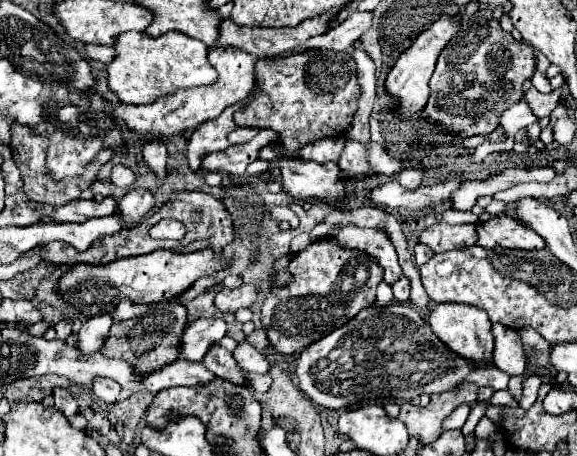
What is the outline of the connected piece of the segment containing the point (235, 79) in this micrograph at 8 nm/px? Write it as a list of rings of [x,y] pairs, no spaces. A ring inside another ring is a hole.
[[[217,47],[211,49],[211,63],[219,71],[219,81],[215,87],[193,87],[189,91],[177,91],[177,95],[169,95],[169,99],[157,99],[157,103],[151,105],[113,105],[111,101],[105,101],[101,95],[91,95],[93,107],[103,109],[109,117],[125,121],[125,125],[141,135],[151,133],[151,135],[175,135],[187,129],[195,129],[199,123],[205,119],[217,117],[225,107],[243,101],[255,87],[255,63],[257,59],[241,49],[235,47]]]

